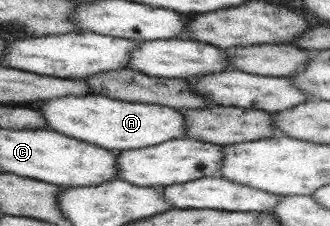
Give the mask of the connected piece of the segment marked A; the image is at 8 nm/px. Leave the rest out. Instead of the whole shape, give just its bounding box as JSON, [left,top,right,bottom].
[34,94,188,152]

